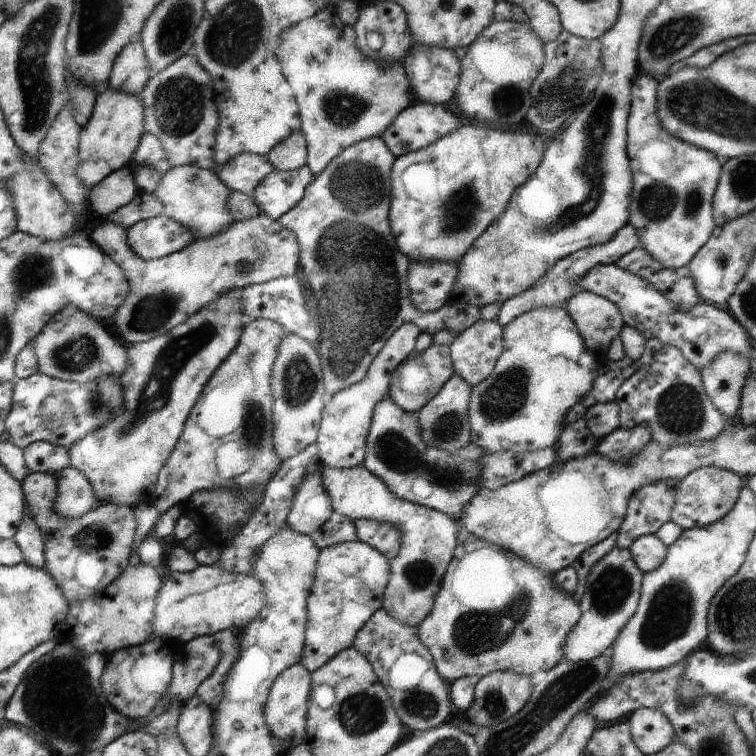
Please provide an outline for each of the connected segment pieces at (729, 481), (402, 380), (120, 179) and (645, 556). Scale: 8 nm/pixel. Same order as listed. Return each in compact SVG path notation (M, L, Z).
M716 467L696 469L678 482L677 497L672 507L671 519L681 529L695 529L708 526L727 516L738 503L744 480L738 473Z
M433 342L424 352L418 354L413 360L406 360L399 364L391 373L388 396L408 413L418 412L440 394L446 382L455 373L451 349Z
M133 165L124 167L95 186L94 210L108 218L122 207L127 207L140 192L141 188L137 183L137 170Z
M655 534L642 535L629 549L637 566L644 572L658 569L667 558L668 547Z

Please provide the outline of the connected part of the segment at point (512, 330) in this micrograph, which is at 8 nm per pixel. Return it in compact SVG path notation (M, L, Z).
M563 307L526 311L503 326L504 352L486 380L471 387L472 442L486 453L524 452L555 448L566 430L568 413L594 388L598 361L583 344L574 321Z

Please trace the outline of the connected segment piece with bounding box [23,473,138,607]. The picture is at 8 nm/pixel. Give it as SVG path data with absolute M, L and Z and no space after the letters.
M32 473L24 482L23 489L27 495L27 502L30 510L33 508L33 515L40 528L45 532L47 540L47 569L56 577L58 584L63 588L68 600L73 607L76 603L82 602L85 598L107 589L113 582L116 582L128 570L130 558L134 554L136 546L136 510L128 505L116 503L99 503L97 508L91 510L80 518L68 518L62 516L57 508L56 501L59 495L59 480L57 475L48 473Z

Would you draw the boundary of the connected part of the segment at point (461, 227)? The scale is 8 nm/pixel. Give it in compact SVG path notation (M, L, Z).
M473 123L469 126L460 127L425 149L418 149L417 151L399 156L391 169L392 201L389 214L391 230L397 240L398 248L409 258L410 263L439 261L440 259L443 261L460 261L463 254L471 248L472 242L486 232L499 216L502 216L506 206L508 206L510 197L514 194L514 189L523 185L534 176L539 168L540 160L543 160L542 154L546 154L542 138L538 134L534 134L534 132L520 132L520 130L518 132L508 132L484 124Z

